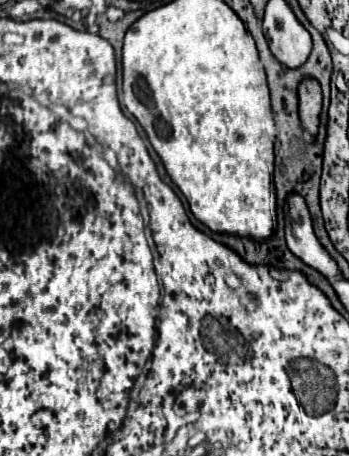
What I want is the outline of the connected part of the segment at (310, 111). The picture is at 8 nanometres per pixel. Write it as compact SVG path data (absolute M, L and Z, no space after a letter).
M316 79L302 81L302 87L298 89L298 97L300 97L302 127L316 141L318 125L320 125L320 113L322 113L322 89L320 89L320 83Z

